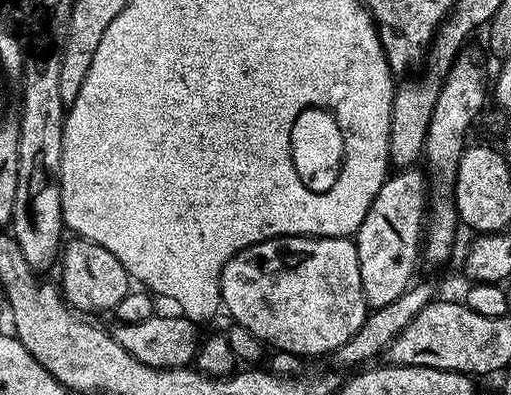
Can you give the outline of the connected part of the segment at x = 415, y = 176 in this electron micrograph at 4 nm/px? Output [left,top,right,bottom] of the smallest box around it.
[356,168,428,307]

